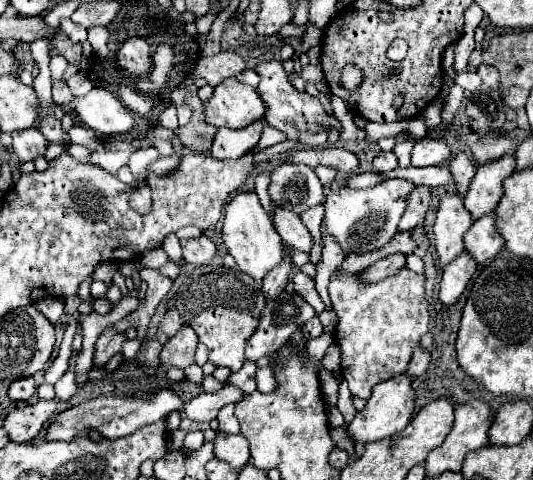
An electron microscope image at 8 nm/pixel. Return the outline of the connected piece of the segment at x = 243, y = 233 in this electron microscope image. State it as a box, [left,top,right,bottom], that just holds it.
[223,192,283,280]

